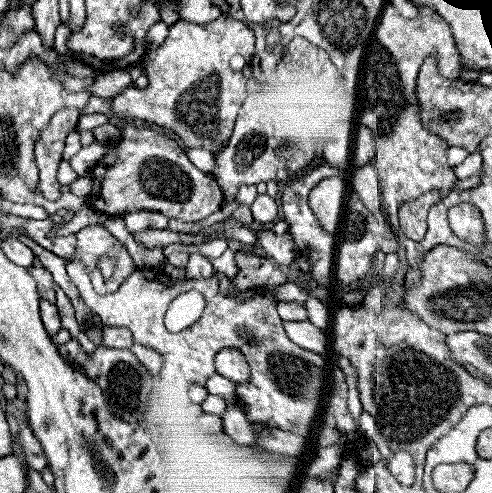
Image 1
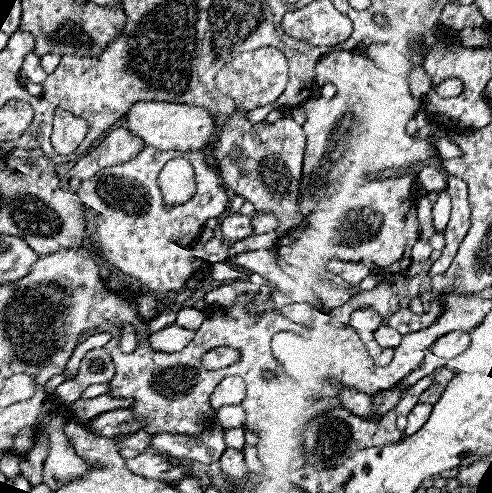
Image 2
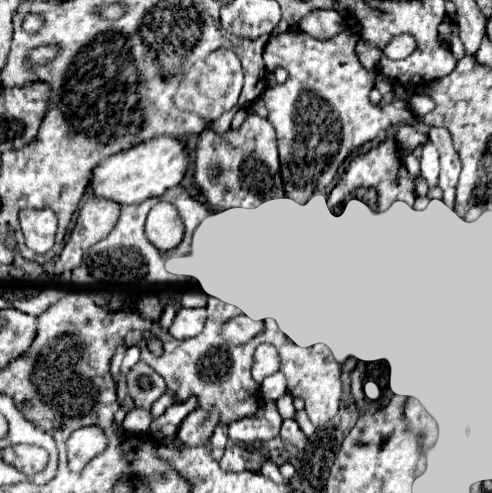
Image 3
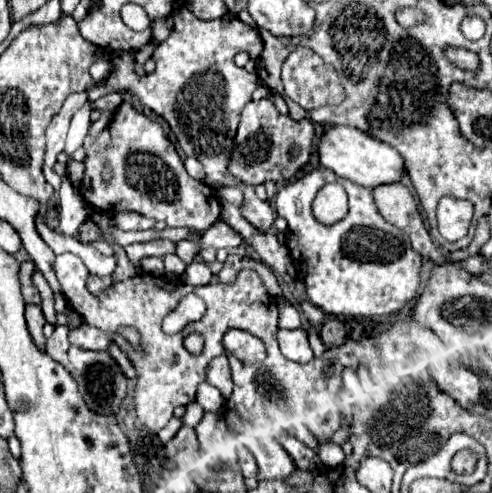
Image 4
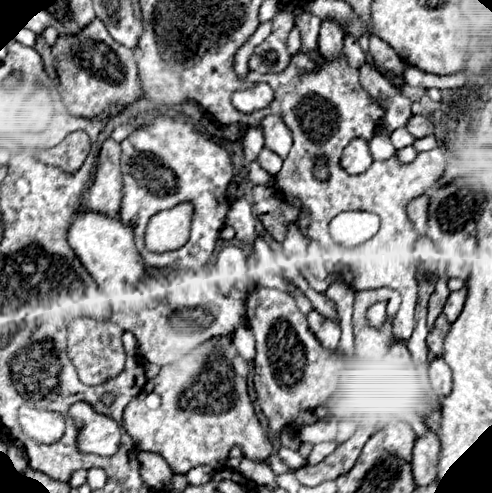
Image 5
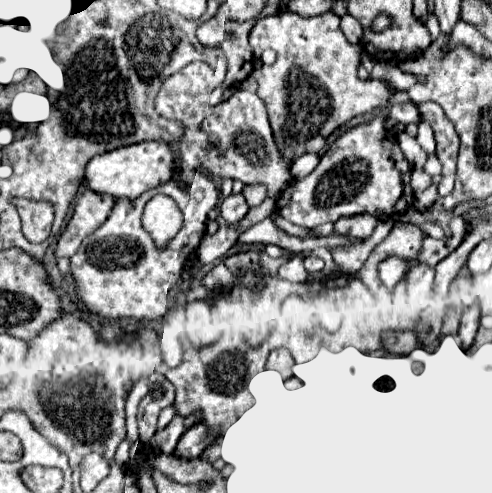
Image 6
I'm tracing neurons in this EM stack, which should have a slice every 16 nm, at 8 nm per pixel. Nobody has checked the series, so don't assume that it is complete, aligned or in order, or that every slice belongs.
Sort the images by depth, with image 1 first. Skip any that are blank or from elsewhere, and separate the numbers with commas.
1, 5, 6, 2, 3, 4

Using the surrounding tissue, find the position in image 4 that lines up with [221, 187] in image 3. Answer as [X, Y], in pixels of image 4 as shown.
[284, 163]

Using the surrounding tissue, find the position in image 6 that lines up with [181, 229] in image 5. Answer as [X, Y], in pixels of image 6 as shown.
[171, 227]

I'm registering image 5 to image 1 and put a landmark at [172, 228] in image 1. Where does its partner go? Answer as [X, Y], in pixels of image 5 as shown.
[307, 303]

